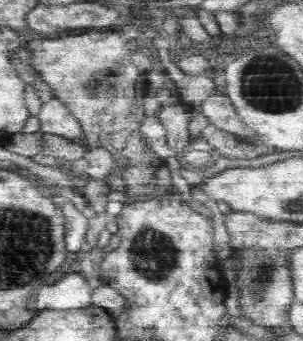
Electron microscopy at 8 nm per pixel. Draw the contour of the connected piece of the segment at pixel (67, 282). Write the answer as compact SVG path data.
M68 271L65 277L53 285L43 285L37 291L39 309L78 309L92 304L91 288L77 272Z

